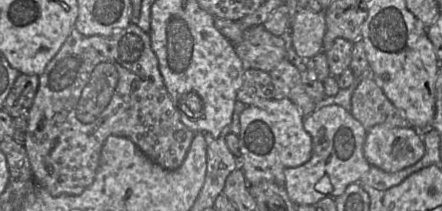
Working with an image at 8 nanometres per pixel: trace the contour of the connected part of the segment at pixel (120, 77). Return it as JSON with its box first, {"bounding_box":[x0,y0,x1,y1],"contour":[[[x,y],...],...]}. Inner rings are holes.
{"bounding_box":[23,23,195,195],"contour":[[[131,23],[109,36],[84,36],[74,28],[38,77],[39,85],[28,111],[23,146],[36,185],[51,195],[79,195],[89,187],[98,170],[103,144],[111,135],[130,139],[164,169],[175,170],[184,162],[195,133],[184,125],[173,105],[151,47],[150,34],[136,24]]]}

